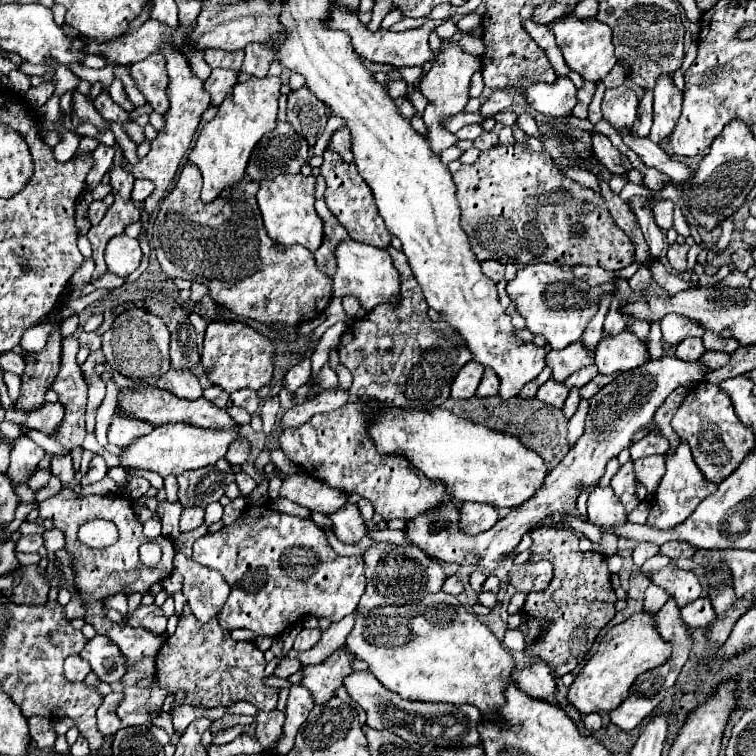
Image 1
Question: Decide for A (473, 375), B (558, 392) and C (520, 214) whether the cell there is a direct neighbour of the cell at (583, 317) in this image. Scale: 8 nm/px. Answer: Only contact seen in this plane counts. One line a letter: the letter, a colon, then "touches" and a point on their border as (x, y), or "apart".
A: apart
B: apart
C: touches (545, 263)

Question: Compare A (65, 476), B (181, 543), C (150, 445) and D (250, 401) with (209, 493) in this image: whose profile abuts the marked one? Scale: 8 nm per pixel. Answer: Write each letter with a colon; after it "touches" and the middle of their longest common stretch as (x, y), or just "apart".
A: apart
B: apart
C: touches (200, 467)
D: apart

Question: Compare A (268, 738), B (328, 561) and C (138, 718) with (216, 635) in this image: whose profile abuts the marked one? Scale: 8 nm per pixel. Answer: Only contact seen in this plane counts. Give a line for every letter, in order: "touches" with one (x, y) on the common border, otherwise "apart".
A: touches (267, 711)
B: touches (221, 625)
C: touches (163, 687)

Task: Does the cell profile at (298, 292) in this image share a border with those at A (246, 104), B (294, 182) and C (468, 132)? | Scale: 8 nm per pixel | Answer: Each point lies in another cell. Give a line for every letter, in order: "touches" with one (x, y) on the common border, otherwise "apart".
A: touches (201, 185)
B: touches (267, 231)
C: apart

